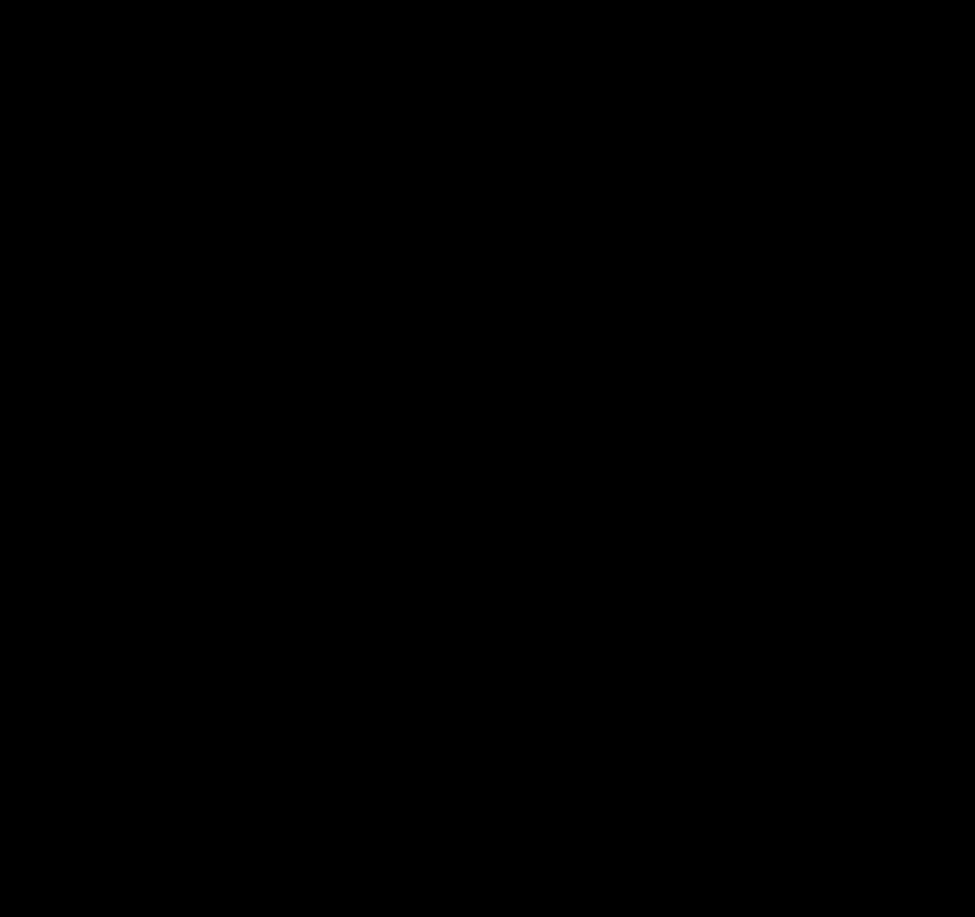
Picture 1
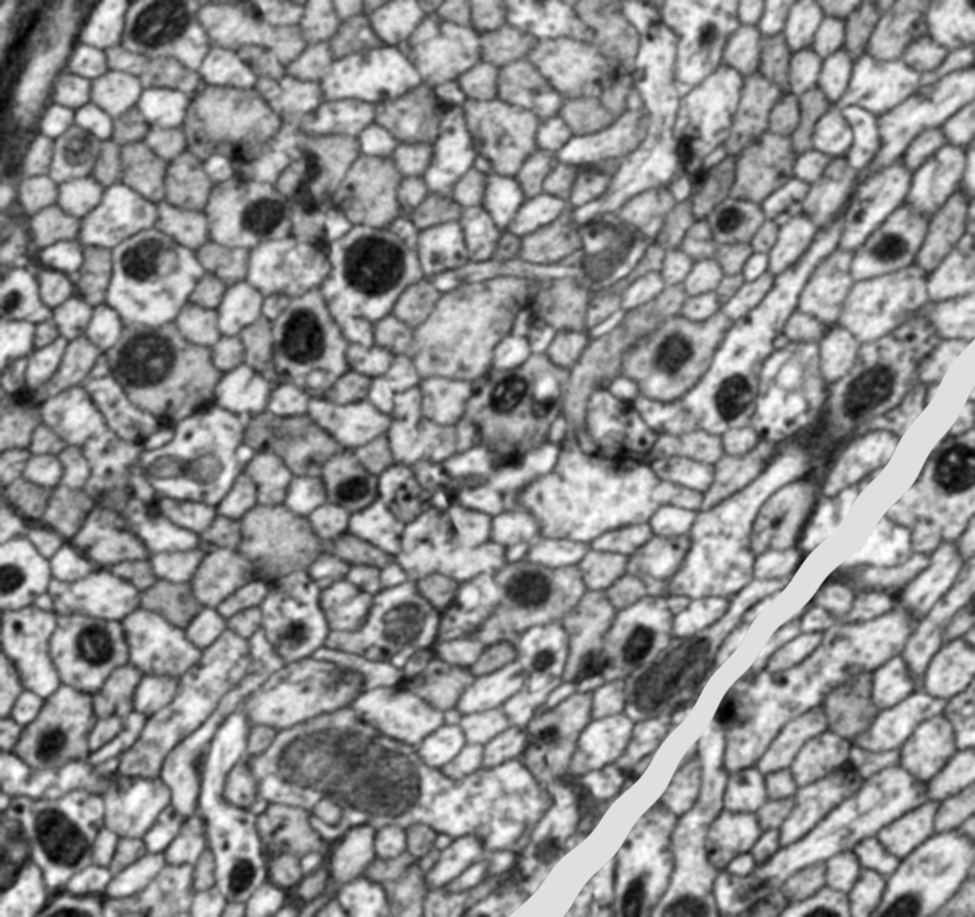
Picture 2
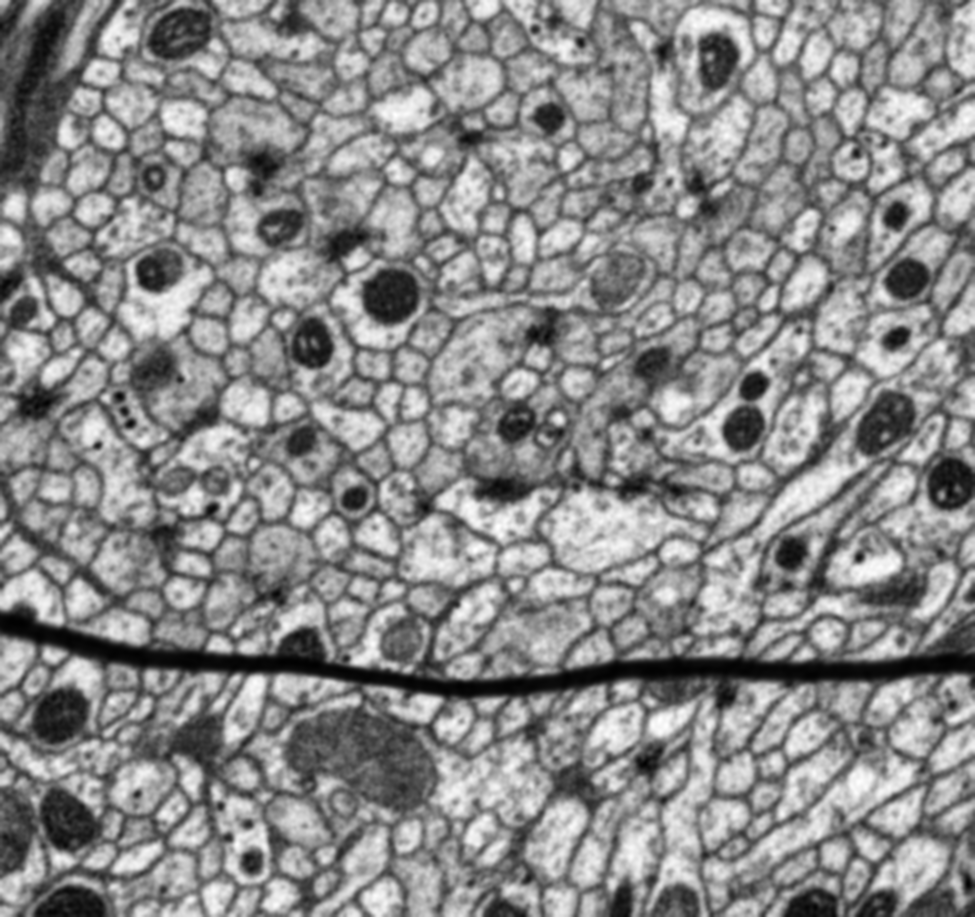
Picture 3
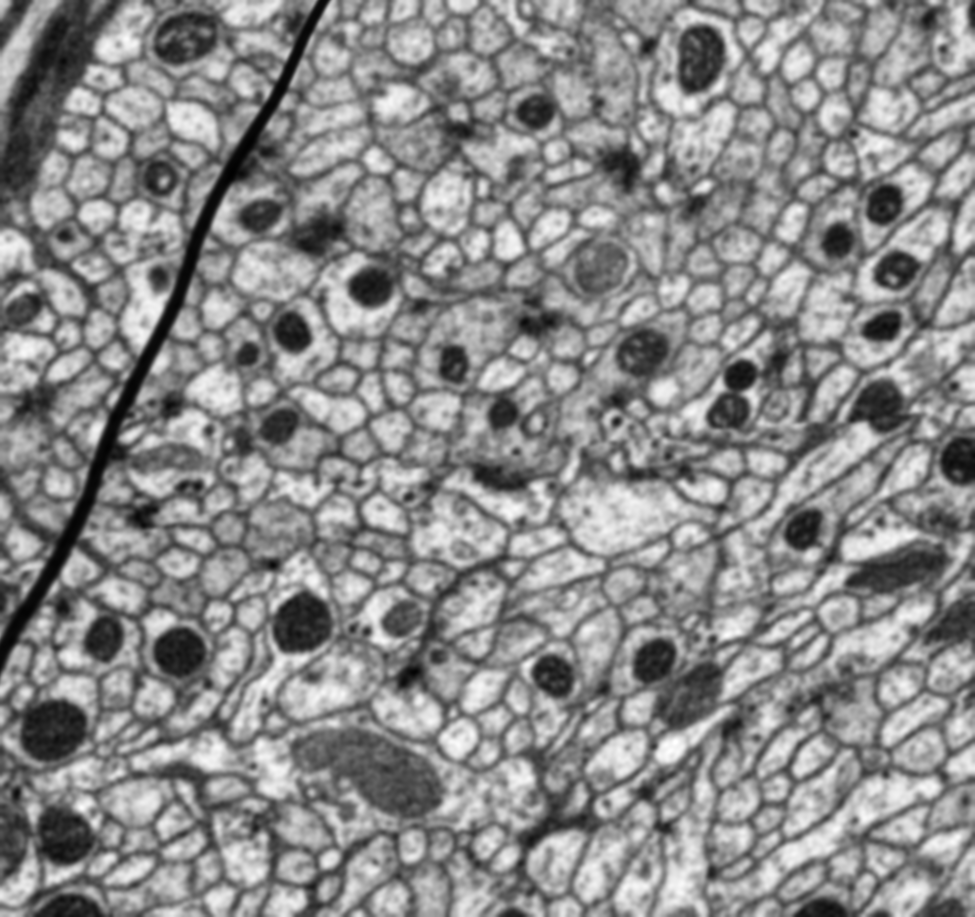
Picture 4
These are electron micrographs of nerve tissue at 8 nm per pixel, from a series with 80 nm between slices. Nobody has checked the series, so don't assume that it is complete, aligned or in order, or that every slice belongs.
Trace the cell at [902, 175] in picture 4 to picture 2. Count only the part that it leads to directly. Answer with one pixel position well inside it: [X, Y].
[886, 193]

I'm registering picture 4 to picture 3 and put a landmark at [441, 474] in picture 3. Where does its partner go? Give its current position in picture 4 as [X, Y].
[425, 459]

